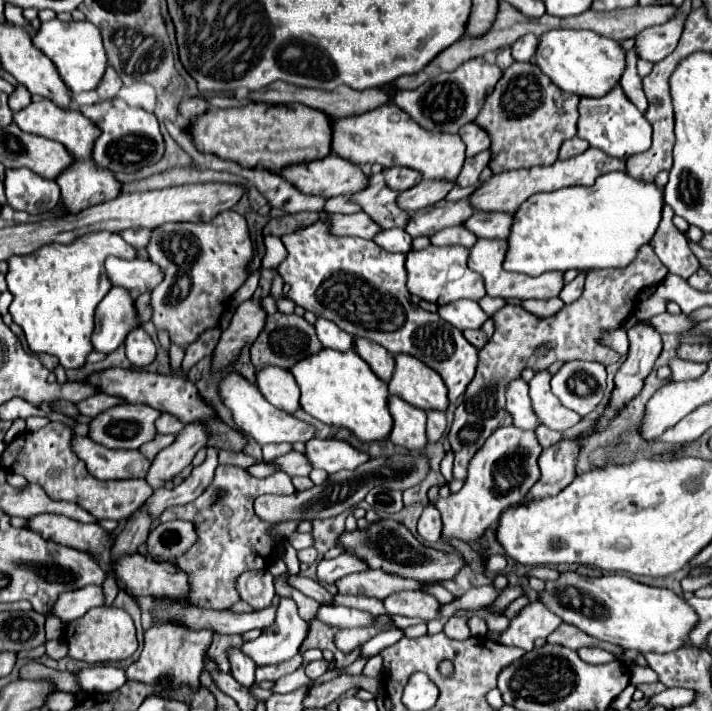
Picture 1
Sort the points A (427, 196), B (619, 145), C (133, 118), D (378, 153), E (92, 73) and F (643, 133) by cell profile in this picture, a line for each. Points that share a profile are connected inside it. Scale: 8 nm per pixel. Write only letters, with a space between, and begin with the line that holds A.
A
B F
C
D
E

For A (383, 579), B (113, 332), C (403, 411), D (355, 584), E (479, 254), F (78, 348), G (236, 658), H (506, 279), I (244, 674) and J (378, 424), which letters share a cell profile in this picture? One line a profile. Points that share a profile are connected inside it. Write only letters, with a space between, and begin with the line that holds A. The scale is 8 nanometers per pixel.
A D
B
C
E H
F
G I
J

